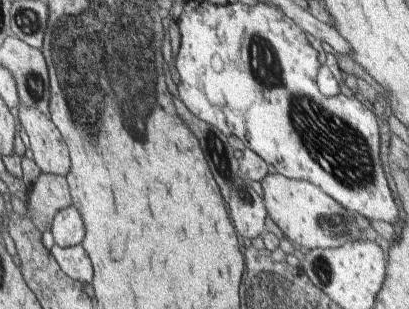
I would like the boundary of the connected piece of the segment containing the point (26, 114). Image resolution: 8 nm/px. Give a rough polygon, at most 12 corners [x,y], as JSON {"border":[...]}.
{"border":[[24,104],[20,125],[41,171],[68,175],[68,146],[47,112]]}

